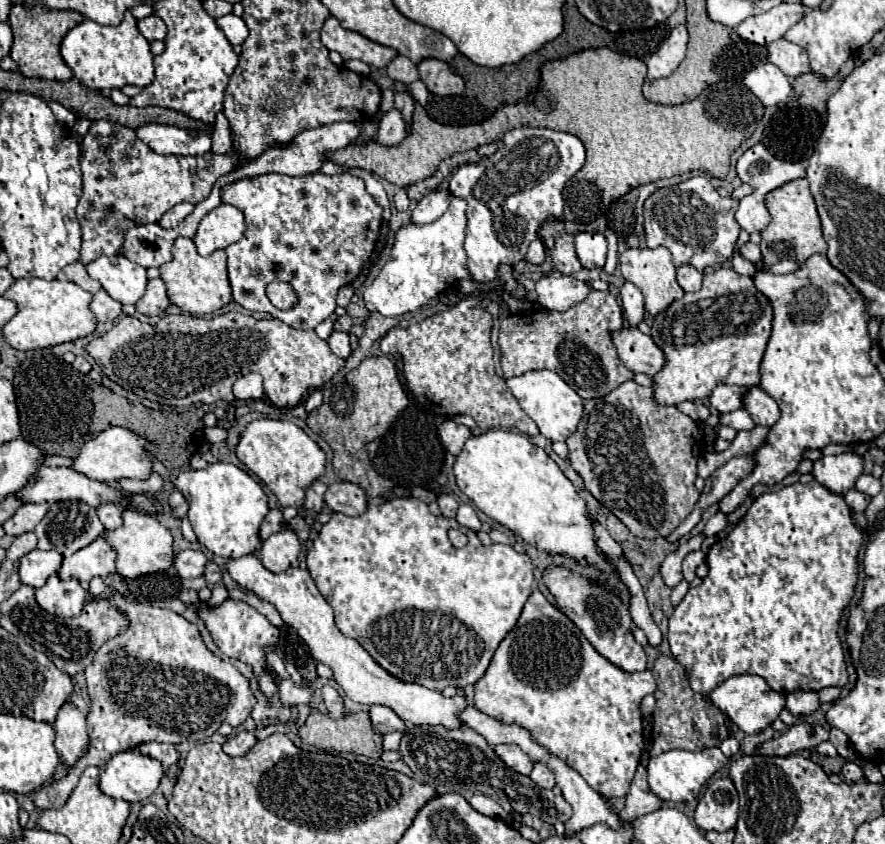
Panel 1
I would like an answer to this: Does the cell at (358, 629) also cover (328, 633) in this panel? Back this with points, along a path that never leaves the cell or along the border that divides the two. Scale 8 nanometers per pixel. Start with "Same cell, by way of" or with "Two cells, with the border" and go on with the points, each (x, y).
Two cells, with the border (313, 581), (321, 595), (325, 597), (327, 603), (333, 608), (334, 620), (339, 631), (343, 635), (359, 641), (373, 656), (373, 659), (391, 673)

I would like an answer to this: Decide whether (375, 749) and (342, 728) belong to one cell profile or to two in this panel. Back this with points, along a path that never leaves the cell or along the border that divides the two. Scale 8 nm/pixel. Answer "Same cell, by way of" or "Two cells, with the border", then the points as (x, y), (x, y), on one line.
Same cell, by way of (360, 734)

